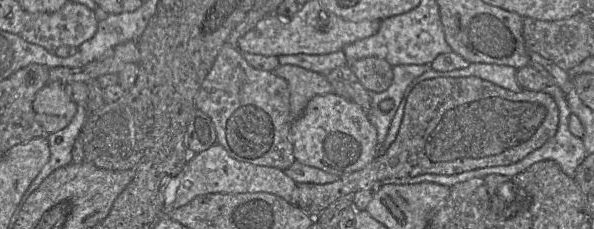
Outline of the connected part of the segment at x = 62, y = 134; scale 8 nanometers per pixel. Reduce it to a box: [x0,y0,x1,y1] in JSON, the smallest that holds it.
[20,104,90,204]

